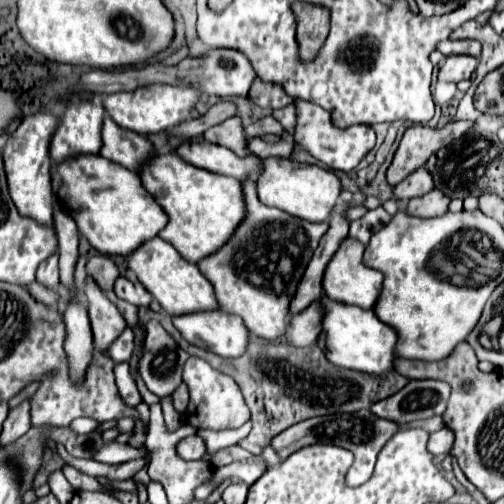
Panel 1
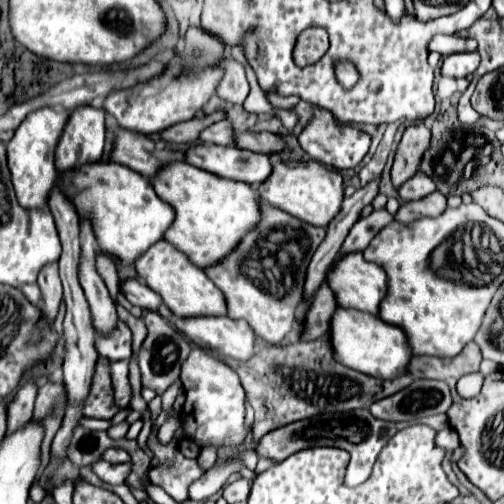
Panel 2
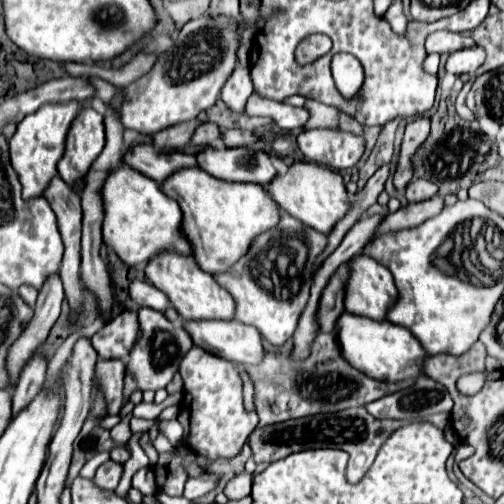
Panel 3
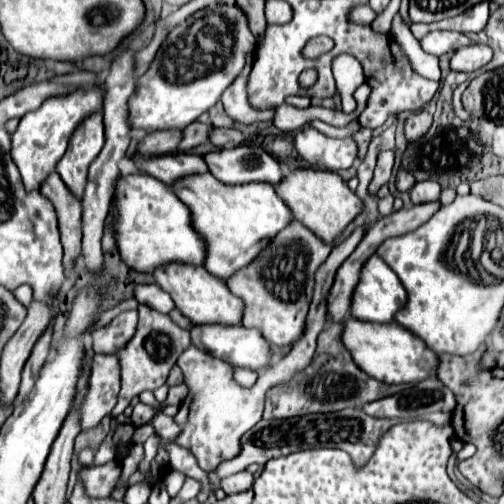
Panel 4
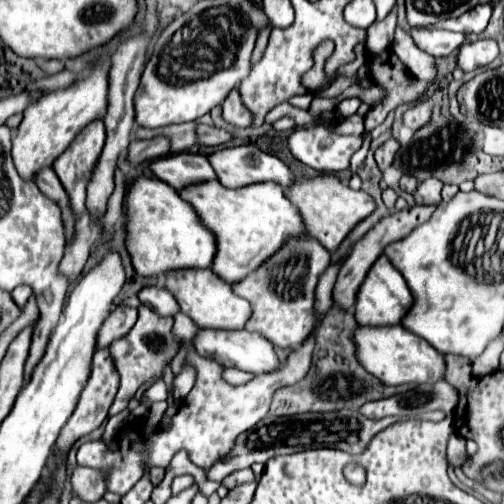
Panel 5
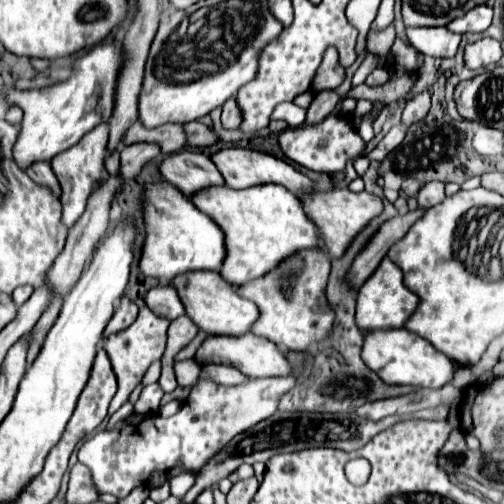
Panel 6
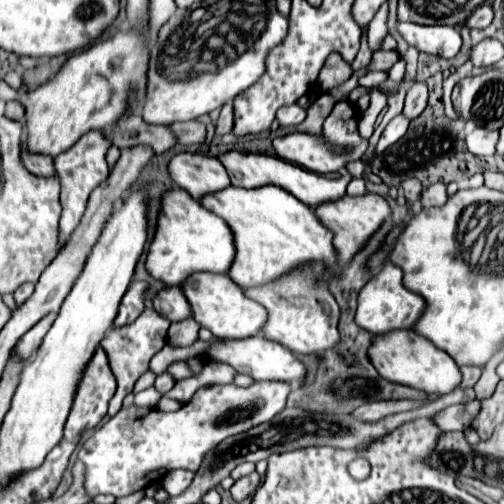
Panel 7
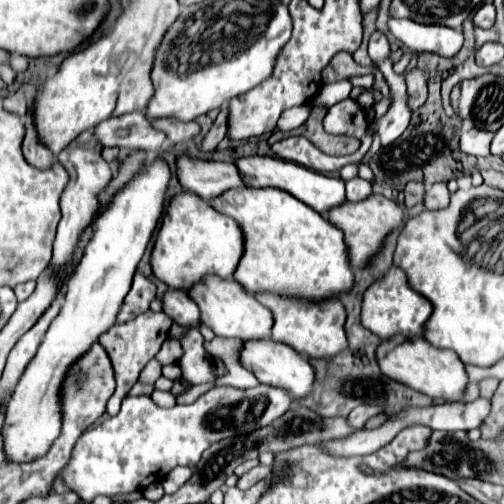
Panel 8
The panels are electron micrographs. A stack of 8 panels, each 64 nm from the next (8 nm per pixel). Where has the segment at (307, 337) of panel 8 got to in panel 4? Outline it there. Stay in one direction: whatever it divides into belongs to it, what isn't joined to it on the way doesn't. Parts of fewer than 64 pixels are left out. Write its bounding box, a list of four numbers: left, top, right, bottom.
[226,220,332,346]

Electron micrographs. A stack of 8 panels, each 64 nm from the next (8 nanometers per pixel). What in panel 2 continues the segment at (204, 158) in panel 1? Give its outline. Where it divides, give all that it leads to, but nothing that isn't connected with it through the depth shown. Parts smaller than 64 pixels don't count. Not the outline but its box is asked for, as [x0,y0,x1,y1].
[186,144,272,184]

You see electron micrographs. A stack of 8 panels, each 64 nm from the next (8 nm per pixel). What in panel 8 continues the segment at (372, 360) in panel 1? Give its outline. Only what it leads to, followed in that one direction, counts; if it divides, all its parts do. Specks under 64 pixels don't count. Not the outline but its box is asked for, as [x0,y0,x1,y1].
[376,336,468,402]

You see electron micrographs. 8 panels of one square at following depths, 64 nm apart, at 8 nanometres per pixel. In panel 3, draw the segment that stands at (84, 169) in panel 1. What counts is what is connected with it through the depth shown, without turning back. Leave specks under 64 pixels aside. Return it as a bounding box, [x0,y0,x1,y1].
[102,166,192,266]

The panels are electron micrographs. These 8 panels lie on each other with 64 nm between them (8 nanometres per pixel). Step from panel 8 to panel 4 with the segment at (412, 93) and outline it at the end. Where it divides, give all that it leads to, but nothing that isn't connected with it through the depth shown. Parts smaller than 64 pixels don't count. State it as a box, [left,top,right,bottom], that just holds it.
[406,110,430,142]

